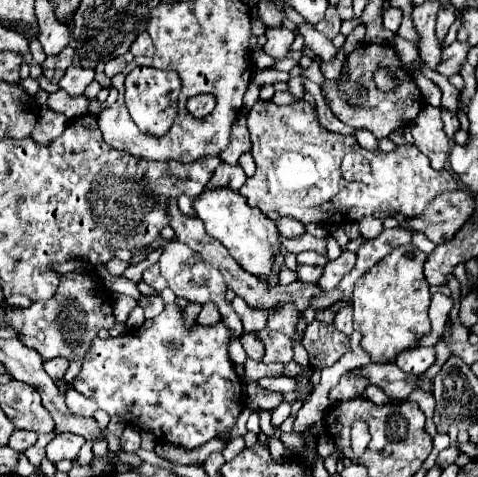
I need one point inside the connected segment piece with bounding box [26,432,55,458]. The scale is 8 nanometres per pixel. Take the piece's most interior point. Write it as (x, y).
(37, 451)

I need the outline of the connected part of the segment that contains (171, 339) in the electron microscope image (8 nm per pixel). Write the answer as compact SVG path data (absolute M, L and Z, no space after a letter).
M166 304L160 316L146 320L136 330L118 338L94 338L72 388L88 398L94 398L98 408L102 408L108 416L118 416L136 430L152 432L158 442L170 442L186 450L194 450L218 434L228 434L244 408L242 378L236 374L228 352L232 338L234 334L224 326L224 322L202 326L194 320L192 326L186 326L184 310L176 304Z

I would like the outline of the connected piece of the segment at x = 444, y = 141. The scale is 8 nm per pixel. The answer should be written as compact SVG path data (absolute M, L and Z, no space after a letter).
M428 104L424 106L422 114L418 114L414 122L410 122L414 146L418 146L418 150L422 150L430 158L430 166L434 170L442 170L450 154L450 140L444 134L442 126L442 110Z

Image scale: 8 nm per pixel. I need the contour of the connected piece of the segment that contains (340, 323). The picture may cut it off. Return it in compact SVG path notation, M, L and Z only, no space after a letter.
M350 306L342 308L342 310L336 314L334 326L336 326L340 332L348 334L348 336L352 334L352 308L350 308Z

